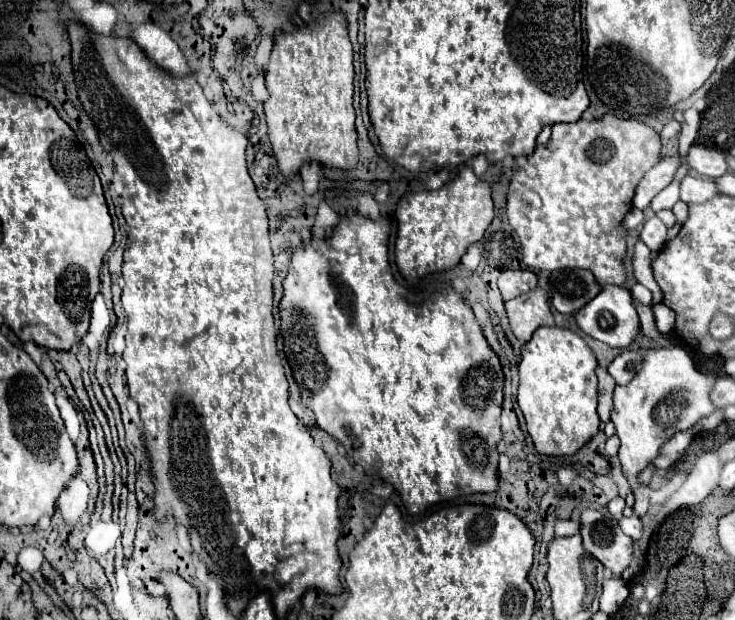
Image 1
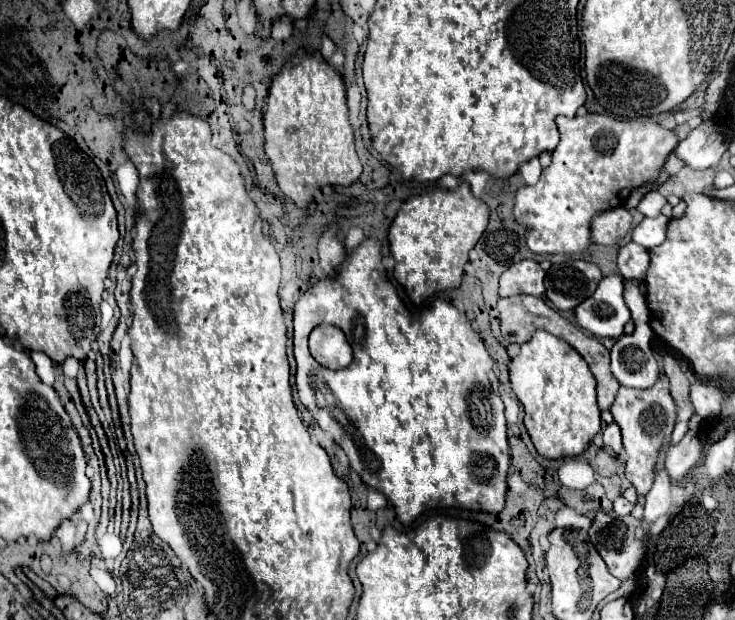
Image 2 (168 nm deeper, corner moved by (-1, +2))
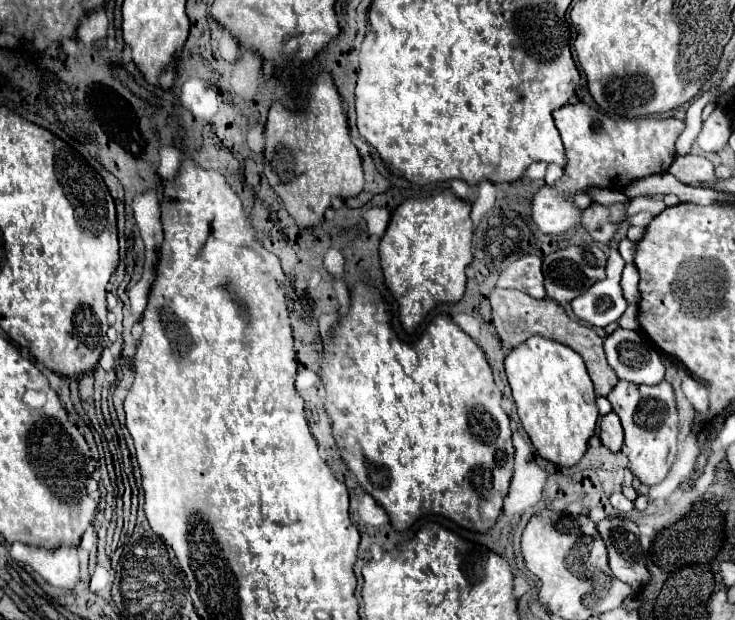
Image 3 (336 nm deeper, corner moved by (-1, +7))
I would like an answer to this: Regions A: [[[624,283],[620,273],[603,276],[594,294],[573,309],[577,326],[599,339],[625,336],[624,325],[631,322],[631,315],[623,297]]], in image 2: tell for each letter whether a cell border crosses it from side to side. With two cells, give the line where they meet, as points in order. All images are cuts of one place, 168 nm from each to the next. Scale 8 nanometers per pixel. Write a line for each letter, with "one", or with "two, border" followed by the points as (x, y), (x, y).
A: one

